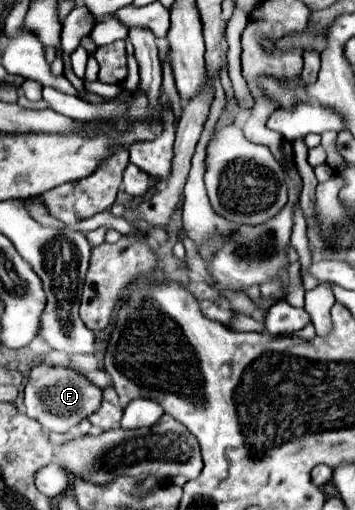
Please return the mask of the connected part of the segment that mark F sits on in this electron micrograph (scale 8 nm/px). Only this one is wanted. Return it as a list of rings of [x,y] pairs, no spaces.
[[[34,366],[24,388],[24,406],[26,416],[38,420],[44,430],[68,432],[78,426],[84,418],[94,414],[102,404],[102,388],[94,386],[86,376],[76,372],[70,366]]]

